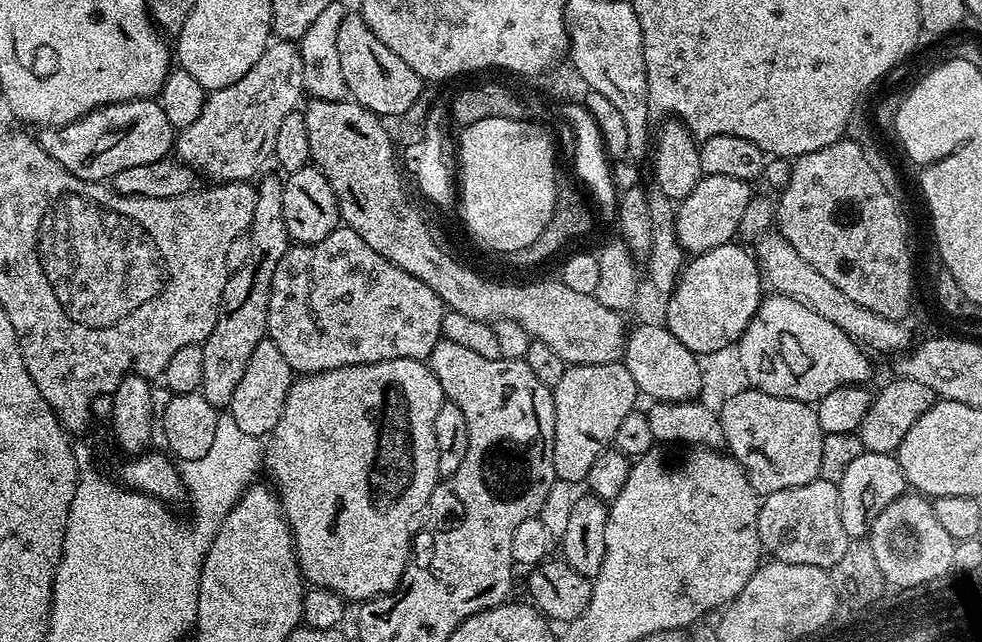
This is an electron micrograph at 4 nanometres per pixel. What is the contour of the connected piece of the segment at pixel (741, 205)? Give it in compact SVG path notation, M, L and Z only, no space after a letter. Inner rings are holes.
M726 174L703 175L688 197L678 204L677 238L685 253L700 255L706 250L729 243L737 235L739 222L754 195L753 185L747 180L726 178Z

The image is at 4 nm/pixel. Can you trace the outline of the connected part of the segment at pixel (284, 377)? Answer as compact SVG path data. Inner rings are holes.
M265 338L254 346L254 354L250 354L250 362L246 362L246 371L242 374L242 382L234 389L234 398L230 398L226 412L234 418L234 422L246 434L267 437L278 426L278 418L282 418L282 410L286 404L286 394L290 390L294 373L290 362L286 362L274 346L274 342Z

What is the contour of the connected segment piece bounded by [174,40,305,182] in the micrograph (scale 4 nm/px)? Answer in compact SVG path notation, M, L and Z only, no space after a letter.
M290 40L269 43L262 58L238 82L209 91L197 121L179 129L174 140L179 163L190 165L201 177L209 176L212 182L251 181L251 176L267 160L269 163L278 126L282 126L286 114L301 107L300 96L304 95L299 47Z

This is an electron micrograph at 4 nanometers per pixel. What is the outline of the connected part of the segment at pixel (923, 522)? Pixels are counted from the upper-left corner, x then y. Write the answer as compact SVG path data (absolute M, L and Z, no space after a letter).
M905 494L894 498L878 518L874 518L872 530L867 537L870 546L874 546L875 559L880 561L883 573L887 573L889 580L898 584L920 584L922 580L941 581L944 568L948 567L948 561L954 562L954 546L957 540L946 534L946 526L938 522L938 518L932 509L932 500L923 494Z

